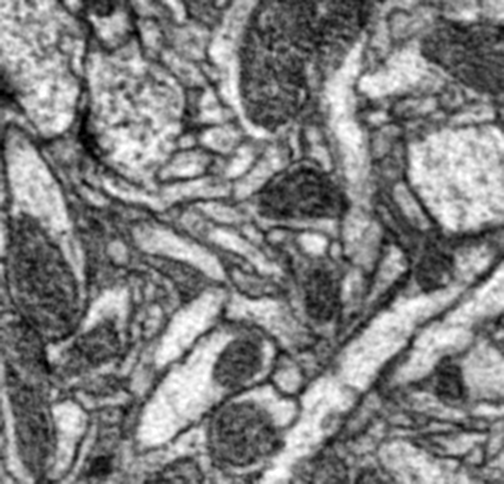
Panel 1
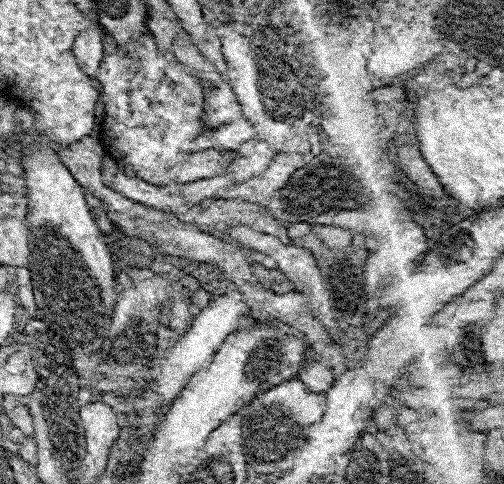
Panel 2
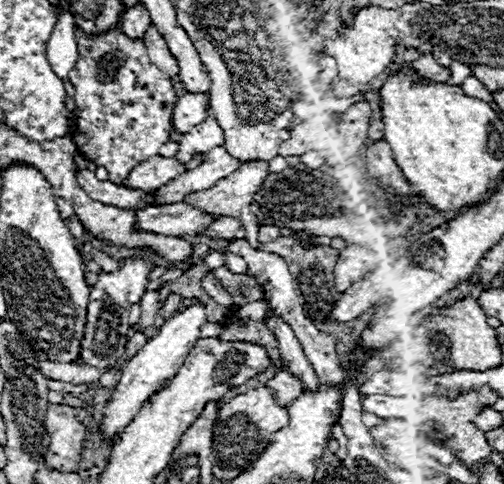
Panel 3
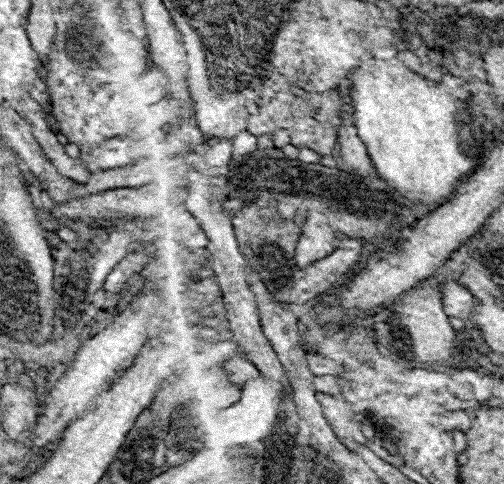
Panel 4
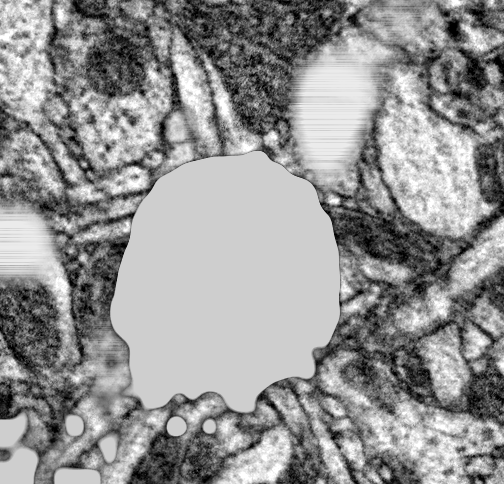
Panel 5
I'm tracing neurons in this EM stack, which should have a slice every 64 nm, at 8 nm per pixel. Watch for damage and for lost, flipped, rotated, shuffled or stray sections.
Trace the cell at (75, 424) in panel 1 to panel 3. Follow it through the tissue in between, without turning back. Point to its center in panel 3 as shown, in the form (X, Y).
(67, 435)

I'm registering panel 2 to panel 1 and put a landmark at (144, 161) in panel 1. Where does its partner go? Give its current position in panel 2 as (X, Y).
(164, 162)

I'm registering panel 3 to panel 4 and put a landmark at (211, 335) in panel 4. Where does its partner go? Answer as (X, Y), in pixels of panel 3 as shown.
(255, 360)

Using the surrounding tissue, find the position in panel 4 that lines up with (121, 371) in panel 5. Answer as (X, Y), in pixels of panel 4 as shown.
(103, 344)

